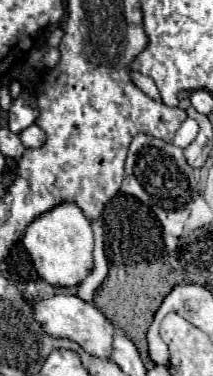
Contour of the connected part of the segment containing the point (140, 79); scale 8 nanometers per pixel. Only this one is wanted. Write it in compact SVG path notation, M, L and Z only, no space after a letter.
M131 72L131 80L133 80L133 84L135 84L139 90L143 90L149 98L161 102L159 90L155 88L155 82L153 82L149 76L143 76L143 74L139 74L139 72Z

